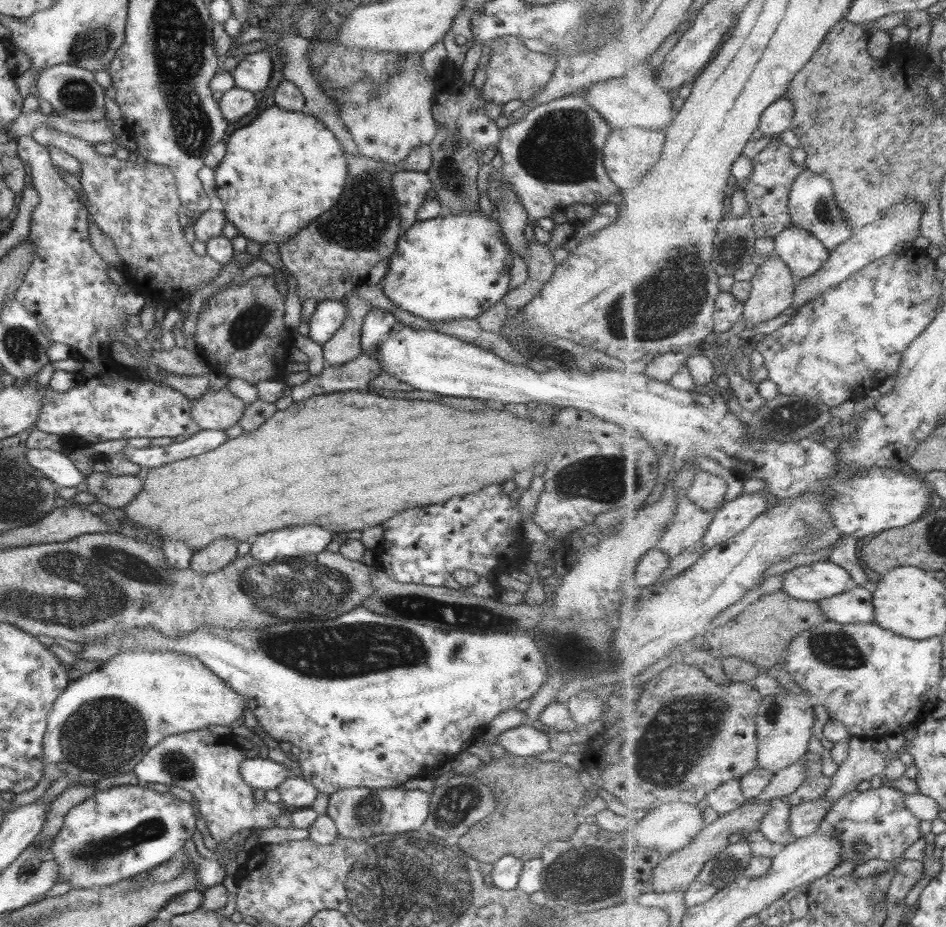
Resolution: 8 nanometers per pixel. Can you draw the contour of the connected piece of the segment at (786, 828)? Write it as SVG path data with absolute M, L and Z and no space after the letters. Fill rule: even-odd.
M782 797L772 799L771 810L762 818L760 830L771 842L783 846L793 842L789 823L792 807Z

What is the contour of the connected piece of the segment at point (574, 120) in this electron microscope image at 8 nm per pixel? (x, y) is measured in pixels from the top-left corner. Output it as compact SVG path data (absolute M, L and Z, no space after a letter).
M581 94L565 95L540 105L536 104L517 123L502 129L496 144L497 153L502 158L500 175L502 181L509 183L510 189L516 192L529 222L543 217L552 218L555 211L571 204L595 207L616 199L619 190L609 180L602 165L602 146L610 130L600 114L593 107L587 106Z

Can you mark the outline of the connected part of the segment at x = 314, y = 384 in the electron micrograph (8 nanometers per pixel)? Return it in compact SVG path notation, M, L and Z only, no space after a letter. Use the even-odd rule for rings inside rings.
M359 355L340 365L325 366L315 376L310 376L301 385L291 388L293 402L299 402L311 395L329 394L349 390L368 391L368 384L380 373L375 357Z

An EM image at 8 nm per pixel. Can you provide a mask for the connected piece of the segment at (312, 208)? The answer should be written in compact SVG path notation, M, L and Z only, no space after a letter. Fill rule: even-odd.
M275 105L261 110L251 124L235 129L227 138L223 158L212 170L215 194L223 205L225 221L233 224L238 235L263 246L291 239L303 229L303 224L307 226L315 216L331 208L343 190L346 168L340 144L337 146L332 132L315 116L305 116L305 111L287 112Z

